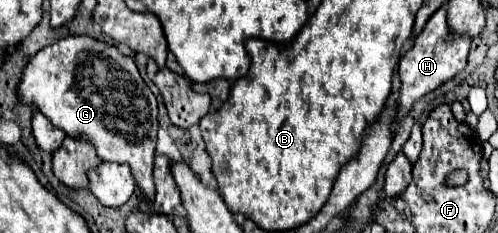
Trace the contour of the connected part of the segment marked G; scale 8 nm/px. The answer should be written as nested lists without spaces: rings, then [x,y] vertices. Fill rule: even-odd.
[[[70,35],[56,41],[50,47],[40,49],[30,59],[30,63],[24,69],[22,81],[18,85],[18,93],[22,103],[36,105],[52,121],[52,125],[60,127],[68,135],[74,135],[74,137],[82,135],[84,139],[94,143],[98,157],[102,161],[130,165],[136,185],[142,189],[142,193],[148,199],[154,197],[152,165],[154,165],[154,147],[156,147],[156,133],[158,133],[158,121],[156,121],[158,109],[156,109],[154,93],[142,81],[132,57],[126,57],[116,47],[104,45],[92,37]]]

